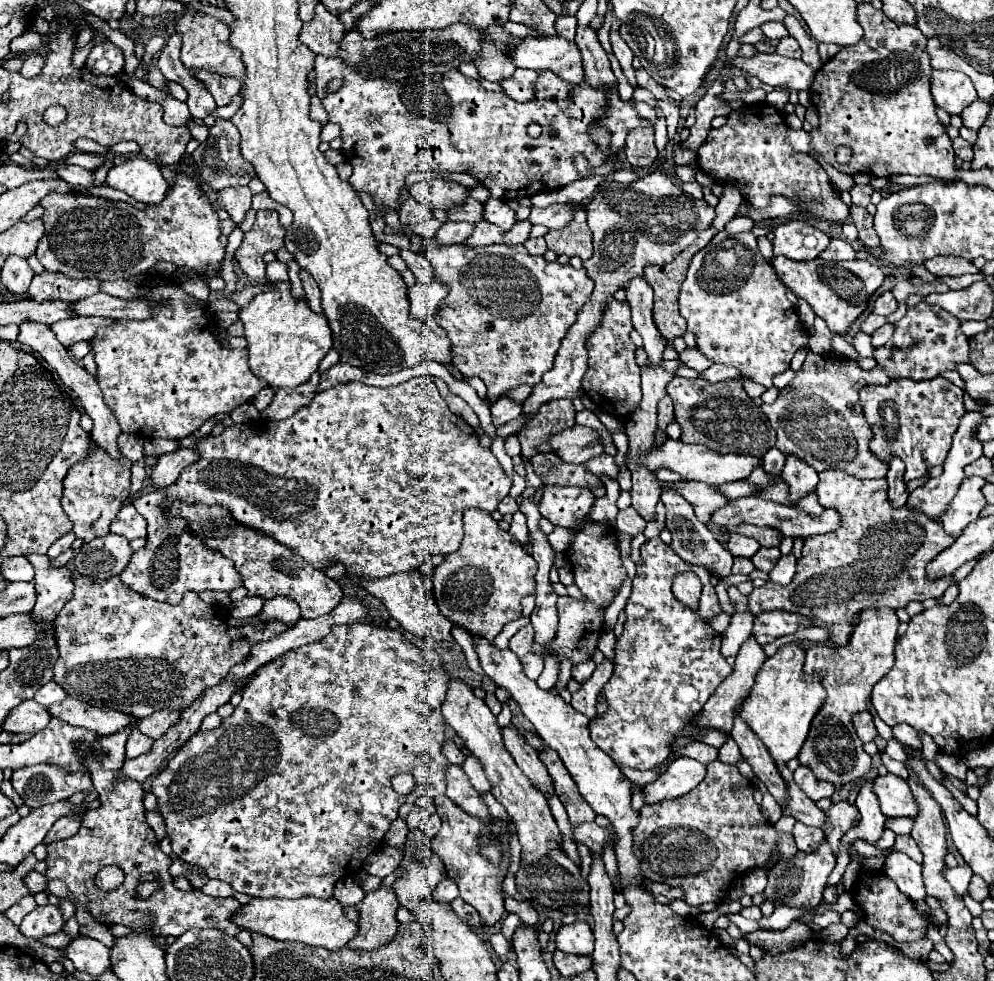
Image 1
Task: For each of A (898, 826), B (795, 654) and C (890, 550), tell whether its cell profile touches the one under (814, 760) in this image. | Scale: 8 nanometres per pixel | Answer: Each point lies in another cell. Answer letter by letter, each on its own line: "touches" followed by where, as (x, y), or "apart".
A: apart
B: touches (820, 704)
C: touches (879, 607)

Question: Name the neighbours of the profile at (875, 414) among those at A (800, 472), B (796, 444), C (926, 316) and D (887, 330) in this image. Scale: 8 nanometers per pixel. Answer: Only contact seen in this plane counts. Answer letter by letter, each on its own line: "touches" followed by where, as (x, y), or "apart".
A: apart
B: touches (868, 422)
C: touches (914, 378)
D: apart

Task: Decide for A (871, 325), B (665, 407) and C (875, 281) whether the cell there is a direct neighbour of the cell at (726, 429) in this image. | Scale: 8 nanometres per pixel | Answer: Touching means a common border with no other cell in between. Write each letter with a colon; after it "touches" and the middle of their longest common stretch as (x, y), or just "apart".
A: apart
B: touches (673, 412)
C: apart

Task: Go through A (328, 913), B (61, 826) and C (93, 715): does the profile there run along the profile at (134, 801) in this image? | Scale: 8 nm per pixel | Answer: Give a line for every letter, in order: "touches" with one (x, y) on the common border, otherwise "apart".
A: touches (235, 921)
B: touches (72, 834)
C: touches (115, 733)

